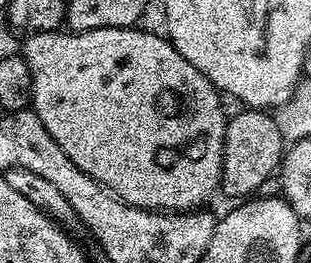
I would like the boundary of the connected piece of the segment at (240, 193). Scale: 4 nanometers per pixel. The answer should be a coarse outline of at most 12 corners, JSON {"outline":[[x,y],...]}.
{"outline":[[248,107],[225,123],[220,192],[249,199],[280,170],[276,119]]}

